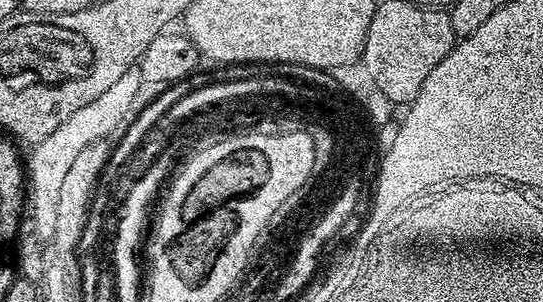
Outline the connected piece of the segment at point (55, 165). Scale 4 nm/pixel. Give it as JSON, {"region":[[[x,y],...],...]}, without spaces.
{"region":[[[132,69],[129,73],[125,73],[121,77],[121,81],[117,81],[117,85],[113,85],[108,92],[101,93],[101,97],[97,101],[85,105],[83,115],[74,115],[69,120],[67,131],[63,131],[63,135],[59,135],[59,143],[55,143],[55,138],[52,135],[51,143],[42,140],[32,150],[35,152],[31,155],[31,163],[29,159],[29,179],[64,179],[63,171],[69,171],[69,167],[82,151],[79,143],[98,143],[106,140],[111,137],[107,135],[113,134],[112,136],[114,136],[124,126],[125,120],[132,114],[136,104],[140,102],[139,87],[141,88],[139,72]]]}

